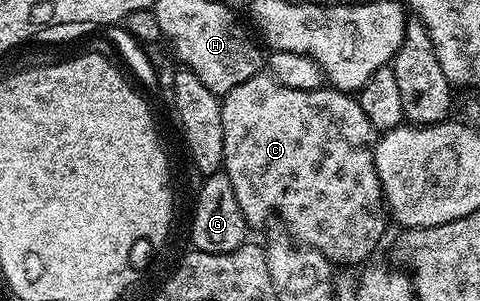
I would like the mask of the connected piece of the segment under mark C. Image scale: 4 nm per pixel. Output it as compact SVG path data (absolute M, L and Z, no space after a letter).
M268 72L256 73L251 79L239 83L232 91L224 94L221 104L223 115L223 172L231 179L231 187L235 187L235 199L239 199L239 207L245 216L246 226L261 225L272 213L278 213L284 228L294 242L302 246L317 249L330 263L341 265L357 265L370 260L369 252L381 241L385 233L387 210L381 196L379 175L375 171L373 162L373 146L375 144L375 130L373 124L363 115L363 107L356 96L332 87L320 87L313 90L295 90L292 87L281 86Z

